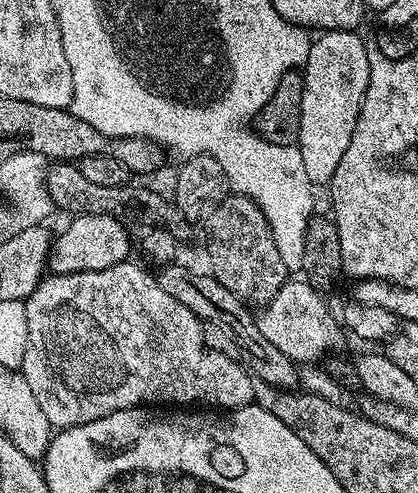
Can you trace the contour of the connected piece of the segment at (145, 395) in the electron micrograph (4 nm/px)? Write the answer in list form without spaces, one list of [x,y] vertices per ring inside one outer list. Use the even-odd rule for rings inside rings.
[[[123,261],[118,266],[108,266],[102,270],[83,270],[74,274],[53,274],[42,277],[37,287],[24,299],[25,315],[27,316],[27,352],[23,352],[23,364],[20,368],[22,377],[31,386],[39,407],[53,428],[78,426],[96,418],[107,416],[116,410],[129,410],[133,406],[146,404],[176,404],[185,408],[190,404],[204,404],[209,408],[224,408],[236,410],[239,406],[247,406],[253,402],[253,383],[248,370],[241,365],[236,357],[224,355],[215,348],[208,347],[204,342],[202,319],[196,318],[187,307],[179,304],[173,296],[167,296],[163,288],[152,277],[149,278],[137,266],[131,266],[130,261]]]

